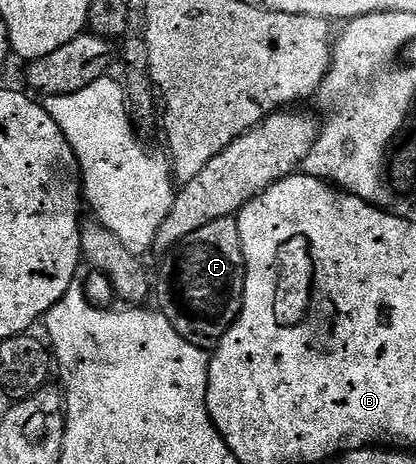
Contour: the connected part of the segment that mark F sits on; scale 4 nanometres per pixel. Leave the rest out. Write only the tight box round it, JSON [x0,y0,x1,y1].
[155,216,245,351]

